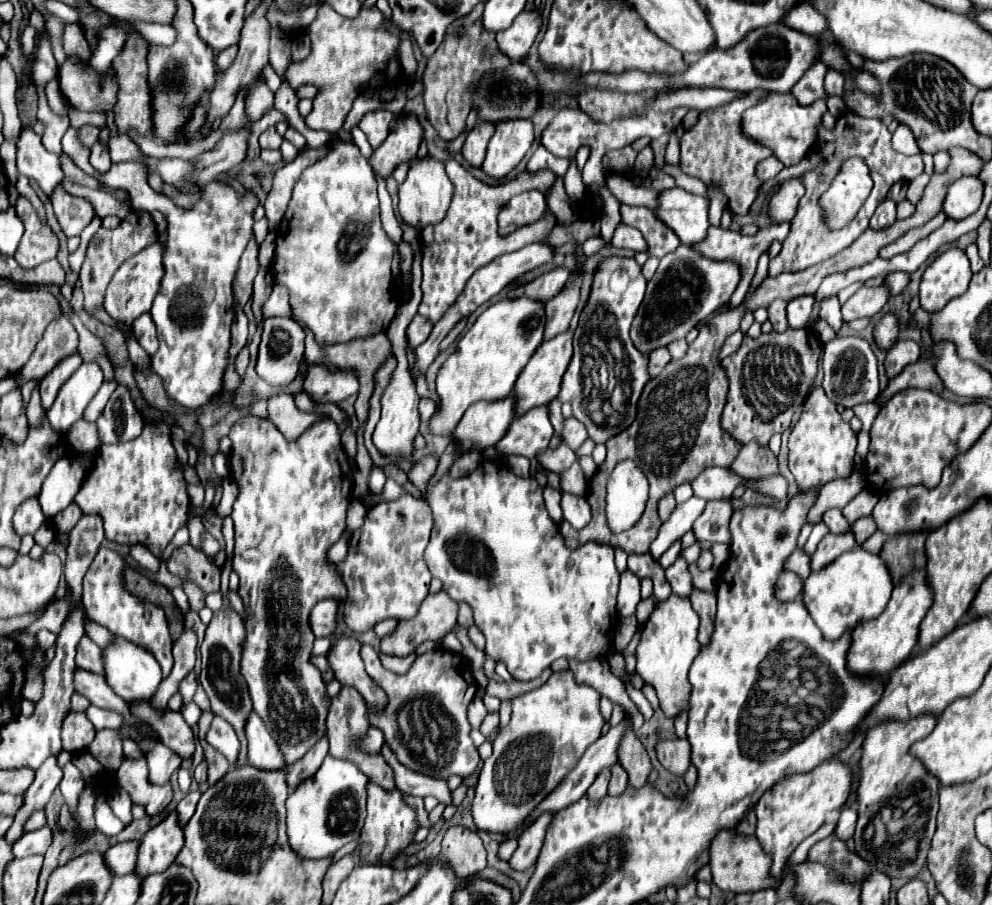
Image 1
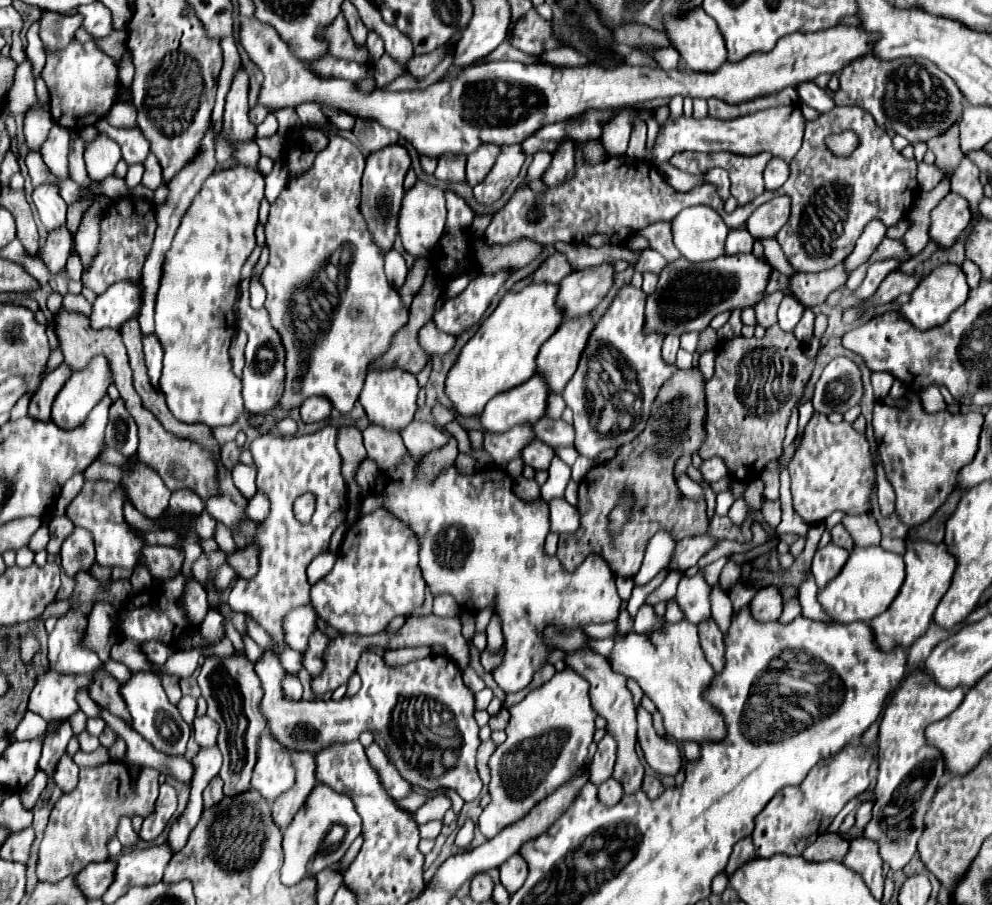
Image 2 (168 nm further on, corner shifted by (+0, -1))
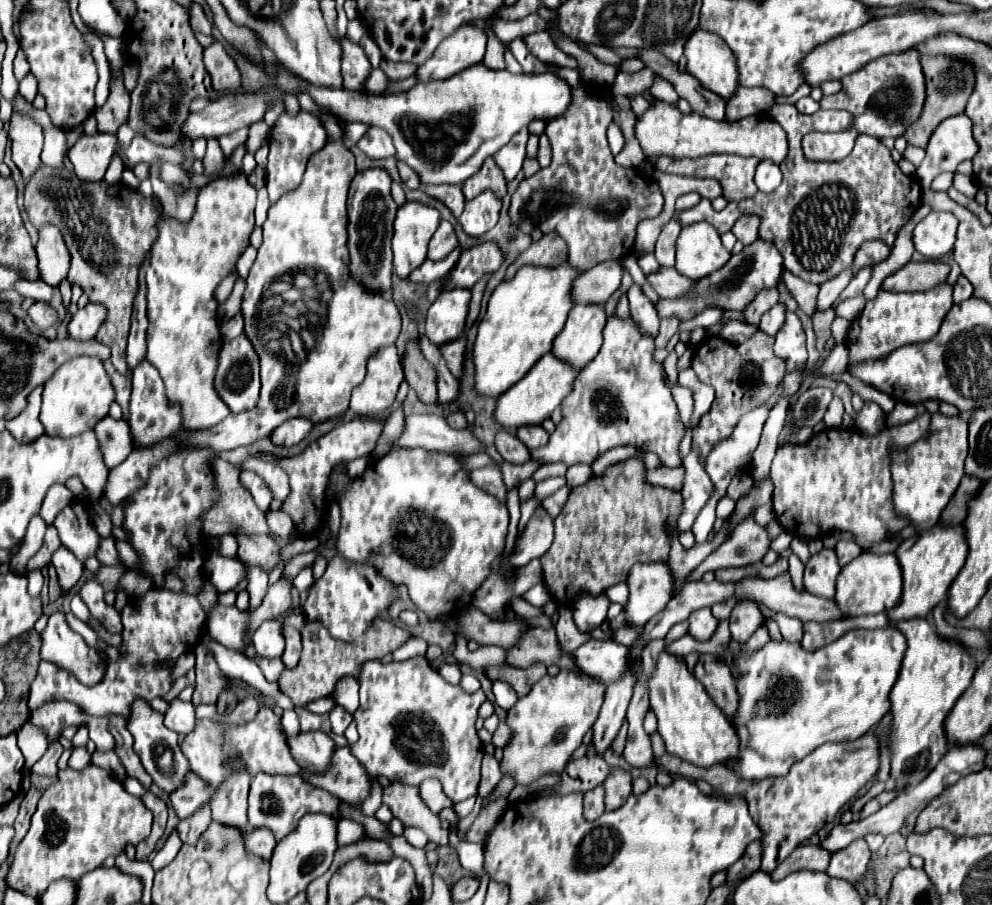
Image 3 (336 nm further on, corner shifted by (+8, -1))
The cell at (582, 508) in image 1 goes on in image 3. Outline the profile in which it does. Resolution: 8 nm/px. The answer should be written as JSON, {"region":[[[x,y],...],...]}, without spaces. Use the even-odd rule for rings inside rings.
{"region":[[[539,506],[535,510],[535,514],[531,516],[525,532],[521,534],[519,542],[517,542],[517,548],[515,548],[515,554],[511,556],[511,566],[513,568],[519,568],[519,566],[525,566],[531,558],[537,558],[537,556],[543,556],[551,542],[553,542],[553,516],[543,508]]]}

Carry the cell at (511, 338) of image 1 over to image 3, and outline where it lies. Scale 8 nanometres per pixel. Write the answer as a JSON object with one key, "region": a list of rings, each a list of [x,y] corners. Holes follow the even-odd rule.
{"region":[[[569,264],[557,268],[523,266],[509,282],[501,282],[489,298],[487,312],[479,322],[479,332],[473,346],[475,392],[479,396],[497,398],[507,388],[517,384],[531,366],[551,350],[553,338],[561,332],[569,310],[571,282],[577,272]]]}

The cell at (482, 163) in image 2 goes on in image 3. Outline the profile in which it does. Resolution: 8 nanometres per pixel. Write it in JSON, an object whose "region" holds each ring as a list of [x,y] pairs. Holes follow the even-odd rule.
{"region":[[[489,156],[483,162],[483,168],[479,168],[479,172],[475,176],[471,176],[471,180],[463,182],[463,194],[467,200],[471,200],[477,194],[481,194],[483,190],[491,188],[501,198],[505,194],[505,186],[507,186],[507,180],[503,176],[503,170],[495,164],[493,156]]]}

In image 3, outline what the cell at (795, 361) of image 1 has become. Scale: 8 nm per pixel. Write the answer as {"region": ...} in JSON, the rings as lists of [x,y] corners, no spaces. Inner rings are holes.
{"region":[[[757,330],[743,344],[731,344],[721,336],[707,336],[703,344],[697,346],[691,366],[703,384],[715,388],[715,400],[711,404],[711,410],[703,414],[699,418],[699,424],[693,428],[691,446],[699,450],[701,464],[705,464],[709,452],[719,442],[731,436],[733,428],[745,412],[763,406],[777,392],[777,384],[783,378],[787,364],[783,364],[783,360],[773,354],[773,344],[773,336],[767,336],[763,330]]]}

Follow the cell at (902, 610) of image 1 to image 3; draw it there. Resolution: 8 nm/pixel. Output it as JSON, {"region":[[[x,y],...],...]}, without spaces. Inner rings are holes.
{"region":[[[935,524],[931,530],[925,530],[917,536],[903,540],[895,550],[895,556],[903,570],[903,594],[899,604],[887,610],[887,618],[891,624],[911,620],[915,616],[925,618],[939,602],[947,598],[947,590],[951,582],[955,580],[955,576],[965,564],[967,544],[963,538],[963,528],[961,526],[947,528],[947,526]]]}

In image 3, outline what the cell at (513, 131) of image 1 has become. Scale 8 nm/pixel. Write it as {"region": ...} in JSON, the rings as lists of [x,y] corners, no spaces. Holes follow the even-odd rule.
{"region":[[[481,192],[475,200],[465,202],[465,210],[459,216],[459,222],[469,236],[481,236],[495,226],[499,210],[501,200],[495,196],[495,192]]]}

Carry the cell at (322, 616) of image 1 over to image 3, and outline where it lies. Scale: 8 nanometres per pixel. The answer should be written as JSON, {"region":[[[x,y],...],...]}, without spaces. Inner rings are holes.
{"region":[[[267,620],[253,634],[253,648],[265,658],[281,658],[283,654],[283,622]]]}

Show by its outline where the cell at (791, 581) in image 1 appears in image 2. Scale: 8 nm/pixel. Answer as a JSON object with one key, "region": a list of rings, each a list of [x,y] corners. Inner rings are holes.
{"region":[[[763,588],[763,592],[757,592],[751,600],[751,616],[757,622],[771,622],[781,616],[783,610],[783,596],[775,592],[775,588]]]}

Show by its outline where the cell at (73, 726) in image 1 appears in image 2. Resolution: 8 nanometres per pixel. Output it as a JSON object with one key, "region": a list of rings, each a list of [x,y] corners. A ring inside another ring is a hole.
{"region":[[[83,732],[77,738],[79,738],[79,744],[81,744],[81,750],[83,752],[93,752],[93,750],[99,748],[99,738],[97,736],[91,736],[91,734]]]}

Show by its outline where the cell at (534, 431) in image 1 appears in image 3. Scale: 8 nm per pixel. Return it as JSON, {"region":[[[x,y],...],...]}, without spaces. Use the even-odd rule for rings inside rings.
{"region":[[[407,416],[405,432],[395,448],[427,448],[437,452],[477,454],[485,452],[483,442],[469,430],[453,430],[443,416]]]}

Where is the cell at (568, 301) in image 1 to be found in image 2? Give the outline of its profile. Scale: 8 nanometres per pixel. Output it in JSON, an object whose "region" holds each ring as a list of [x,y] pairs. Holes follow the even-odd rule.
{"region":[[[611,264],[573,270],[567,278],[561,280],[557,304],[565,310],[565,318],[589,314],[607,296],[613,282],[615,270]]]}

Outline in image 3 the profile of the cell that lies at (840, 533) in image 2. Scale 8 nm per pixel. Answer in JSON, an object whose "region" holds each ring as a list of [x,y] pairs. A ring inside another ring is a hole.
{"region":[[[841,540],[841,542],[837,542],[835,552],[837,552],[837,556],[839,556],[839,564],[841,564],[841,566],[845,566],[845,564],[849,564],[855,556],[859,556],[859,554],[861,554],[861,548],[859,548],[855,542]]]}

